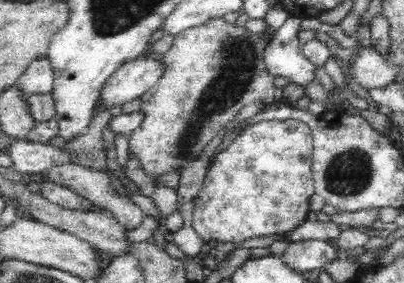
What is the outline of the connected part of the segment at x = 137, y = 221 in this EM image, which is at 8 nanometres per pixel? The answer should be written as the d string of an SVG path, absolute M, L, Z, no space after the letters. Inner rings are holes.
M69 163L69 165L51 165L47 169L41 171L43 179L53 183L53 185L59 185L59 187L67 187L67 189L73 189L77 193L81 193L83 197L91 199L95 203L95 207L103 207L103 209L109 209L117 219L119 223L123 223L123 227L129 231L129 233L135 233L139 231L145 221L147 221L147 215L133 203L129 201L127 197L121 197L113 187L111 187L111 177L105 173L105 171L99 171L99 169L93 169L93 167L83 167L83 165L77 165L77 163Z

